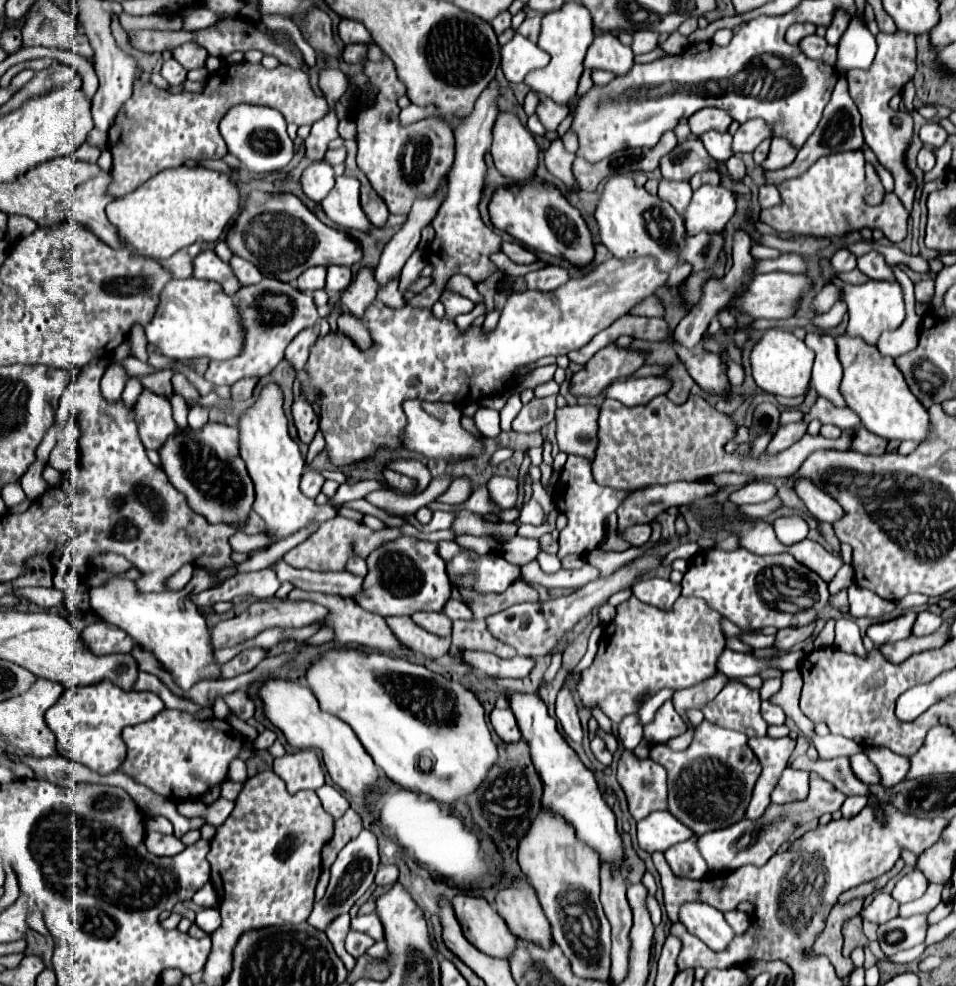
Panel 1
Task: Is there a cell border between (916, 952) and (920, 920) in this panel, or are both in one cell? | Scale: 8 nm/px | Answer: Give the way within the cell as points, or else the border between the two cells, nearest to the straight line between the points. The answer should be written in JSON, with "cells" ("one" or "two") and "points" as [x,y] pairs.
{"cells":"two","points":[[888,956],[892,956],[893,954],[899,953],[900,951],[906,949],[911,949],[912,947],[915,947],[916,945],[922,944],[924,942]]}

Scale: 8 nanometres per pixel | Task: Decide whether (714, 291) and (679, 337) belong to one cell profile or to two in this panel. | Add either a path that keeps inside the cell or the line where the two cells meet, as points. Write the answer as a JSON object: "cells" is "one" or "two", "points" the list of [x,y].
{"cells":"one","points":[[689,341]]}

